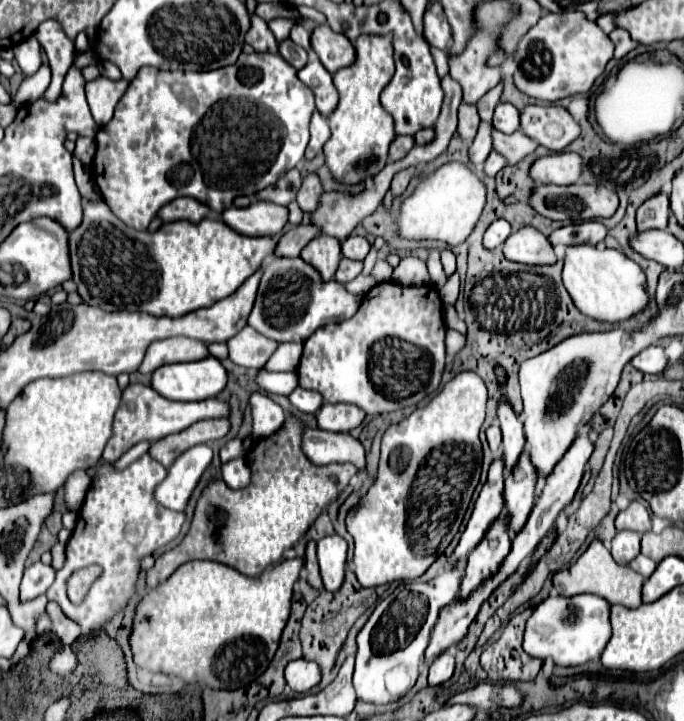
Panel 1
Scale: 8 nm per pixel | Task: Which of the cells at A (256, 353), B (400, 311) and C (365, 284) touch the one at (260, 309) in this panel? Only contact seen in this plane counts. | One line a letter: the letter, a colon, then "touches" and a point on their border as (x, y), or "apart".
A: touches (262, 334)
B: touches (336, 321)
C: touches (348, 290)

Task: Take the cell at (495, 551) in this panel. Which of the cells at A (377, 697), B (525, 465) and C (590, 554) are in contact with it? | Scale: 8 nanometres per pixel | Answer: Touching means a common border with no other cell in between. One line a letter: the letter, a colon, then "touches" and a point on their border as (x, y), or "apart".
A: touches (460, 581)
B: touches (507, 523)
C: apart

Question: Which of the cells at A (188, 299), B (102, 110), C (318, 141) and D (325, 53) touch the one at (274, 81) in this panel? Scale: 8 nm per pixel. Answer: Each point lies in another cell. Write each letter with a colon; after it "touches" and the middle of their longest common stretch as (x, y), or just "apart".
A: touches (121, 219)
B: touches (115, 106)
C: touches (308, 133)
D: apart

